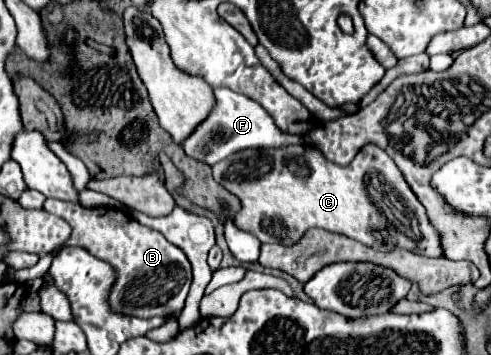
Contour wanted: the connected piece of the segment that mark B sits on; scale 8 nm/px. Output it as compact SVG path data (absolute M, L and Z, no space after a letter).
M45 200L43 210L49 214L55 214L63 220L67 220L73 228L69 240L63 244L67 246L79 246L97 256L99 260L105 260L115 270L115 284L109 294L109 306L117 314L135 316L135 318L153 318L153 316L167 316L175 310L181 310L185 306L185 298L189 294L191 286L191 264L183 250L173 246L153 228L141 226L135 218L129 218L125 210L119 208L83 208L79 202L61 202L61 200Z

